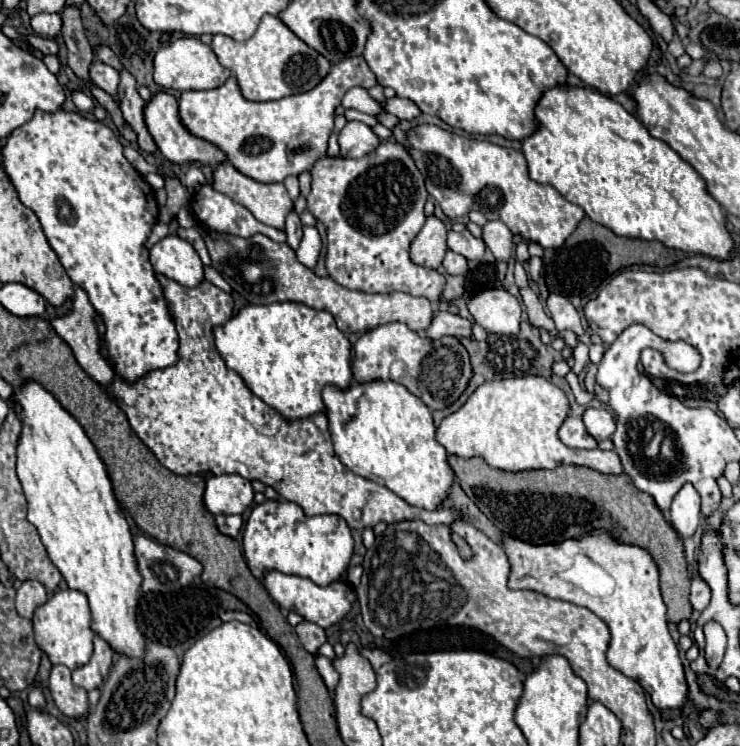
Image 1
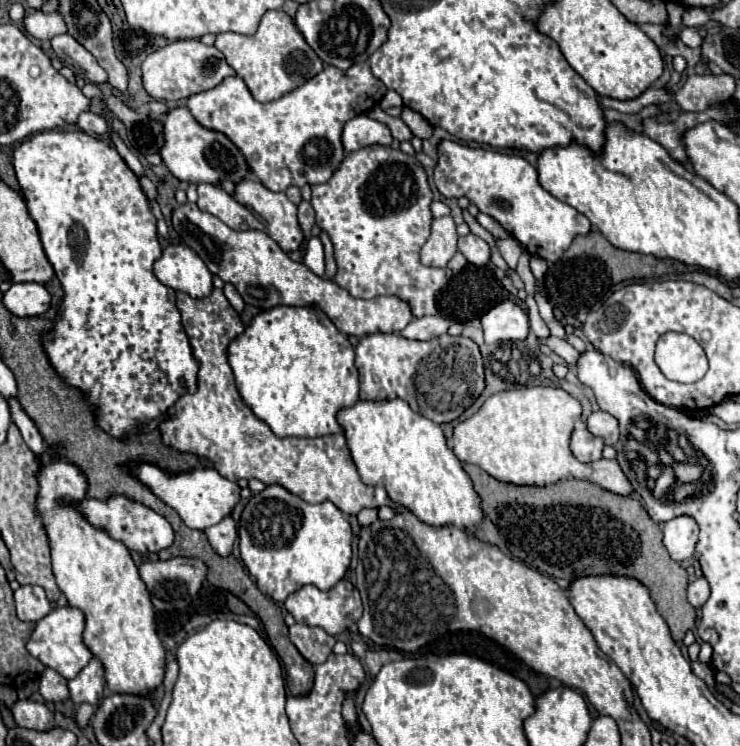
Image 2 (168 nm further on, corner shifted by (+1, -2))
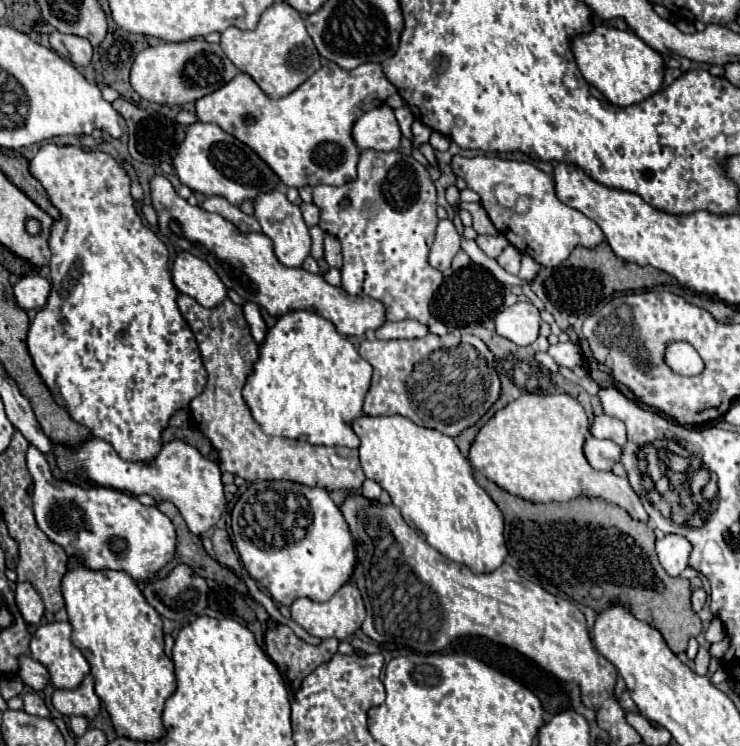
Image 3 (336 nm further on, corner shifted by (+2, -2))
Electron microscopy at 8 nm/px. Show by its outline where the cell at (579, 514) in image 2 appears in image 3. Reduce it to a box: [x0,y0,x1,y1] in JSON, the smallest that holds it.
[473,470,701,654]

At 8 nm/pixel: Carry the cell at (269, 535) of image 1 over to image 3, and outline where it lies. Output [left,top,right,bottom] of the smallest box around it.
[231,480,355,606]

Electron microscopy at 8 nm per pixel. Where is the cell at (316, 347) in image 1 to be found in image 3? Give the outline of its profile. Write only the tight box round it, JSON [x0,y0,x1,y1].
[241,310,373,448]

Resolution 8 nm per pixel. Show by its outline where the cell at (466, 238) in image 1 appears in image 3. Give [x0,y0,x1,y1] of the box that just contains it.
[475,234,509,258]

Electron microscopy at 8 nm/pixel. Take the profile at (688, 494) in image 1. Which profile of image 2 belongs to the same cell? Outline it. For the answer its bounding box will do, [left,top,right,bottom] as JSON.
[664,516,698,564]

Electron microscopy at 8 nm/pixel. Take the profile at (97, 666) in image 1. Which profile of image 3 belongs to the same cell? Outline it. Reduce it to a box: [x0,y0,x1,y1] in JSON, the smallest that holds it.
[53,674,101,718]

